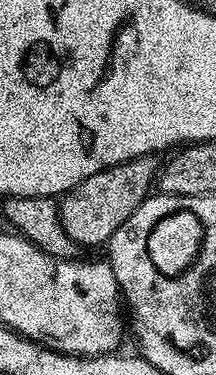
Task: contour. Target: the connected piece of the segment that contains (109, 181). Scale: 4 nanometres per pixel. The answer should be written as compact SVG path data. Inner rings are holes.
M148 155L126 161L120 165L109 167L105 171L97 171L97 175L89 175L77 187L62 194L58 202L59 218L65 227L69 239L73 239L78 246L99 245L110 242L111 237L141 207L141 203L152 192L153 182L157 177L156 158Z

